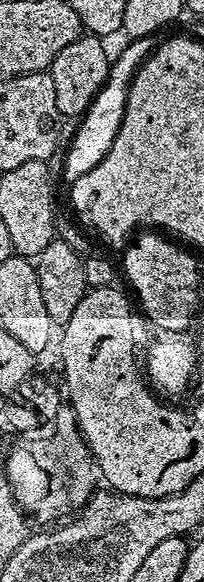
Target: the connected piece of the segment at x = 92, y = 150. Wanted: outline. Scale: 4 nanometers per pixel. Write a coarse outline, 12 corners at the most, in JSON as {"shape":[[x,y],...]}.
{"shape":[[156,36],[138,37],[109,66],[109,78],[79,120],[66,151],[71,183],[111,151],[129,85]]}

